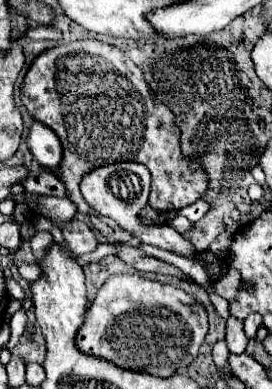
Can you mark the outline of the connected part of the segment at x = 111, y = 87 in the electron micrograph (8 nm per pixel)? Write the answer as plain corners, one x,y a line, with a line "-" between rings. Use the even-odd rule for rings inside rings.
82,39
68,45
60,45
38,55
28,69
22,83
22,105
28,113
50,127
62,141
62,161
56,171
52,171
66,187
66,195
76,203
80,213
90,213
90,205
80,197
80,181
86,173
96,167
118,163
118,161
136,161
144,163
152,173
152,191
150,207
158,213
170,209
182,209
198,201
208,189
208,175
200,163
186,157
180,149
180,131
170,107
156,103
152,99
150,87
142,71
116,47
110,47
100,41

